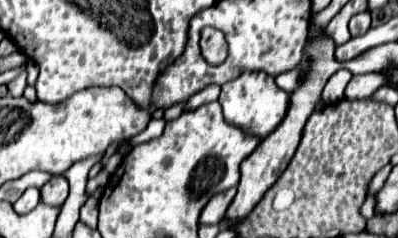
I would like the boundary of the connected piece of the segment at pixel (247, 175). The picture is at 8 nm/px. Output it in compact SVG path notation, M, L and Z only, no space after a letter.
M313 21L309 23L309 37L307 37L307 45L305 45L305 59L309 61L309 69L305 69L305 81L301 81L301 89L293 89L293 93L289 95L289 113L285 115L285 119L281 121L281 125L269 133L269 137L261 139L259 147L241 163L241 183L237 187L237 195L231 201L229 209L227 209L227 219L237 221L241 217L245 217L245 213L249 213L257 201L261 201L261 197L265 195L265 191L279 179L279 175L285 171L285 167L289 165L289 161L293 159L293 153L297 151L297 145L301 141L301 133L303 127L309 119L309 115L313 113L315 105L321 101L321 91L325 87L325 83L329 81L329 77L333 73L337 73L339 69L343 69L343 63L339 63L333 55L335 51L335 43L331 37L325 35L325 29L317 27Z

